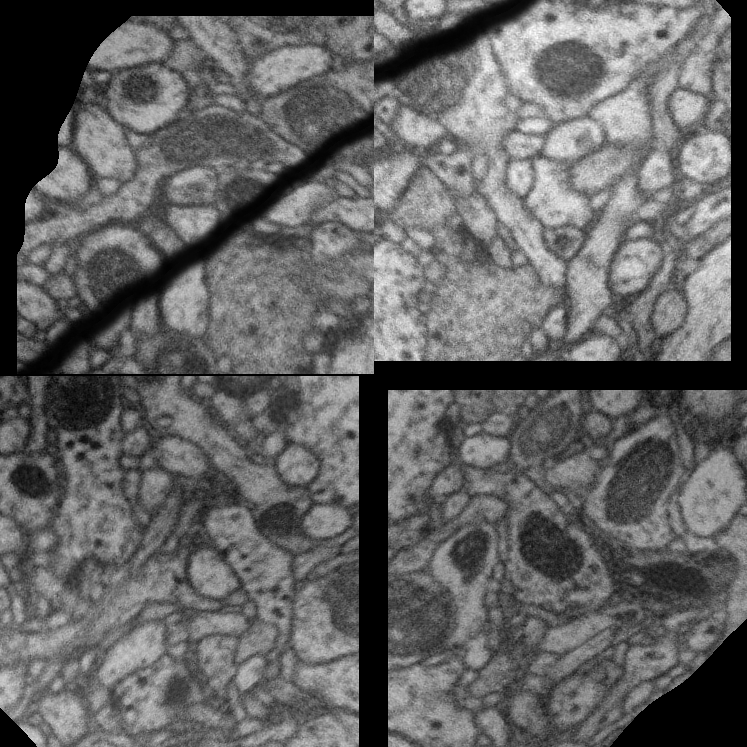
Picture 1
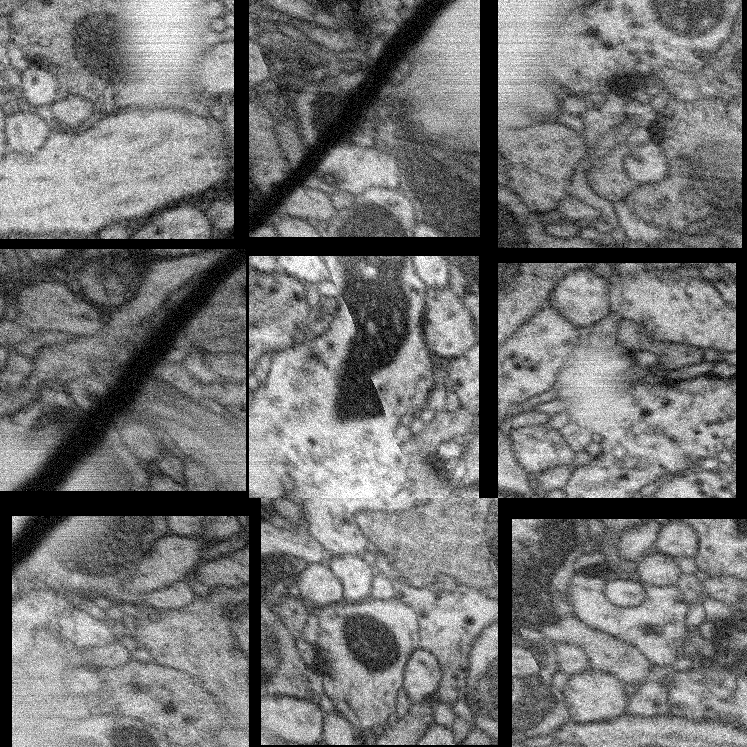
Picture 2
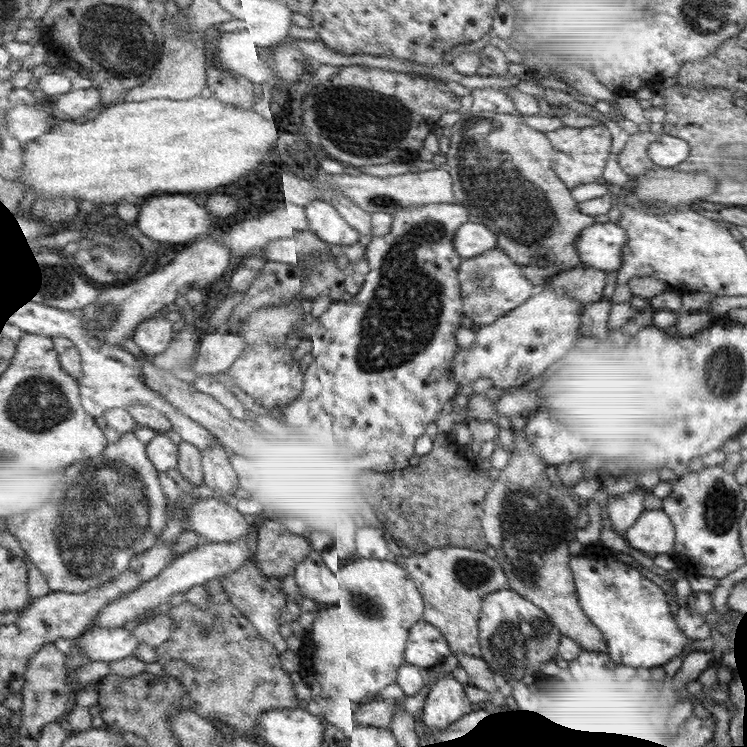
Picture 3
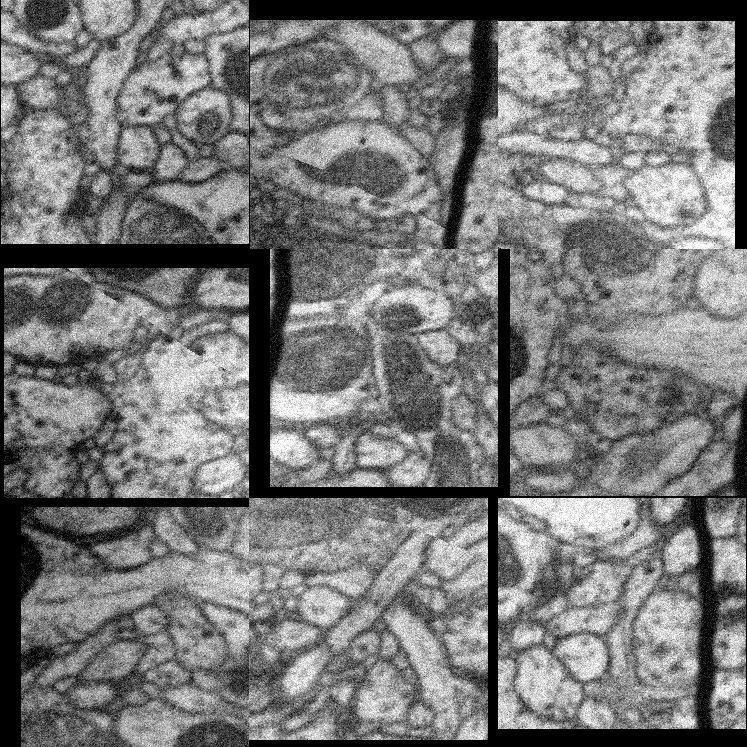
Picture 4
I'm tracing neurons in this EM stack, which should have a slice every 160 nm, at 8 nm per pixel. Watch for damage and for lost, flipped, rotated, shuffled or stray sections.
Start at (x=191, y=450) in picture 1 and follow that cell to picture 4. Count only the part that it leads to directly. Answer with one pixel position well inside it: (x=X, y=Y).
(x=215, y=477)

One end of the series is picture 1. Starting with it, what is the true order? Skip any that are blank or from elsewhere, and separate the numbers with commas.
1, 2, 3, 4

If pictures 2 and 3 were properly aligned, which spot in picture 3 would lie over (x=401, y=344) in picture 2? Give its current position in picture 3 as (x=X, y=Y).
(x=443, y=321)

